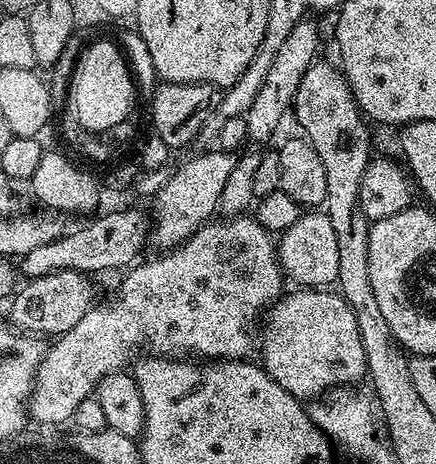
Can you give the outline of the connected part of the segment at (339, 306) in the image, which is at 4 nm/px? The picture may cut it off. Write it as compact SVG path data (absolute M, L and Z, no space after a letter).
M307 287L294 291L298 292L287 291L281 298L275 300L265 313L264 327L260 332L260 352L262 348L260 363L271 378L280 382L284 390L288 390L288 394L292 394L300 401L310 402L315 398L325 397L322 395L337 384L354 384L361 376L363 379L367 375L366 354L356 314L343 296L334 290Z

